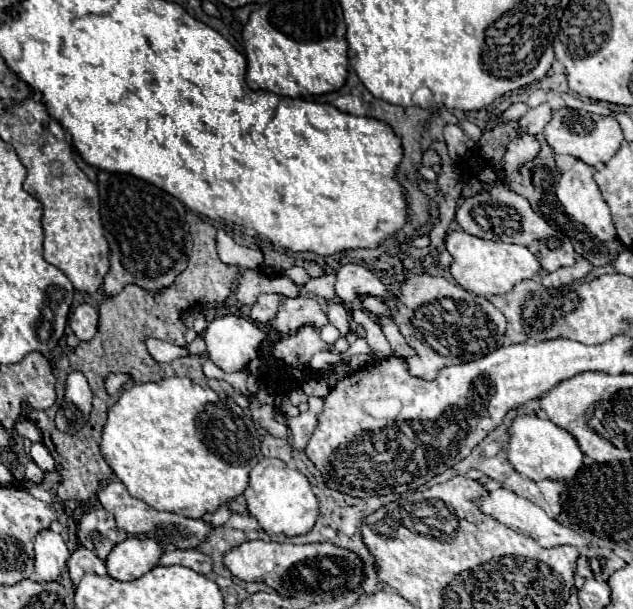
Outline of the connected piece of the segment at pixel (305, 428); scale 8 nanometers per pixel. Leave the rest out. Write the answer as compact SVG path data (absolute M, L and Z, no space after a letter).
M309 396L307 400L309 404L309 410L305 414L299 414L297 418L289 418L285 420L289 430L291 430L291 440L293 440L293 450L303 450L317 426L317 418L319 418L319 412L323 410L323 398L315 398L315 396Z

